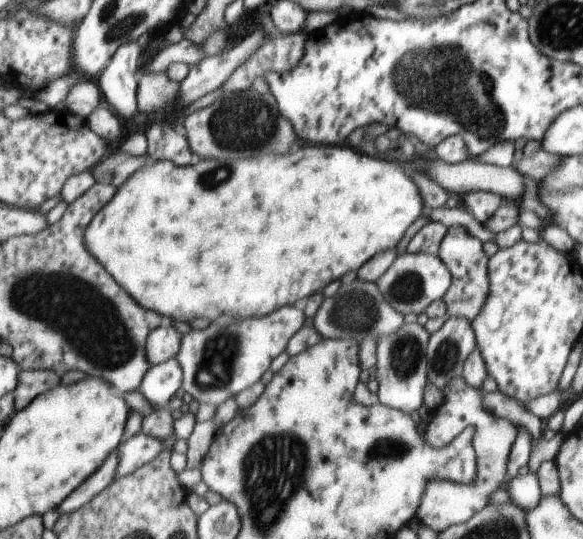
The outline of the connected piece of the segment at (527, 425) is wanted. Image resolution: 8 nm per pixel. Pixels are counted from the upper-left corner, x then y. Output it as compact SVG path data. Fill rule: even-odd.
M498 390L484 392L481 396L481 408L485 412L494 416L494 418L507 419L516 427L523 427L528 432L531 440L538 442L542 437L541 434L546 424L529 414L523 404L518 400L506 397Z

